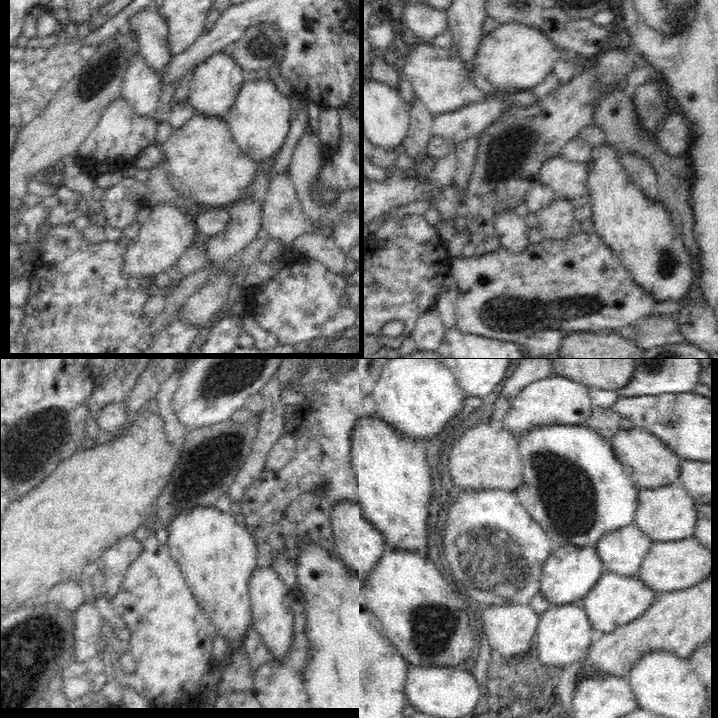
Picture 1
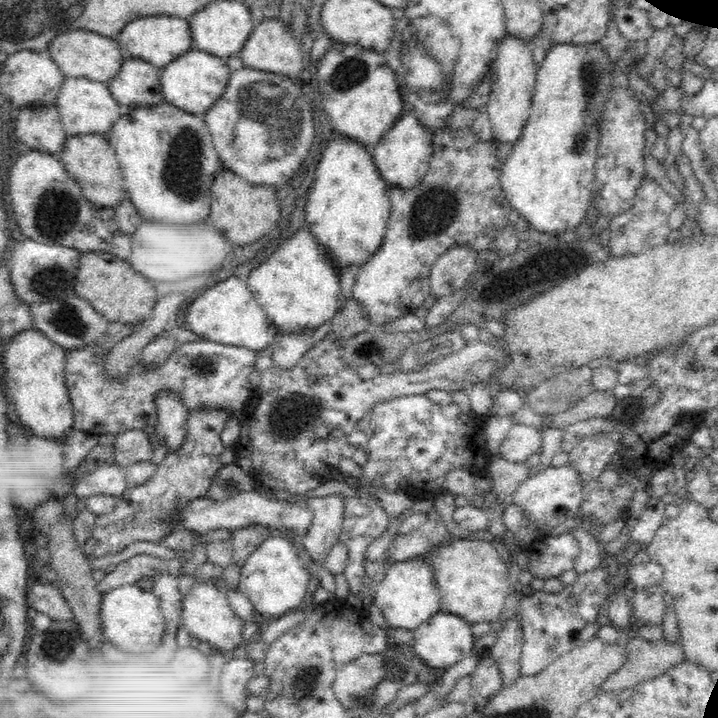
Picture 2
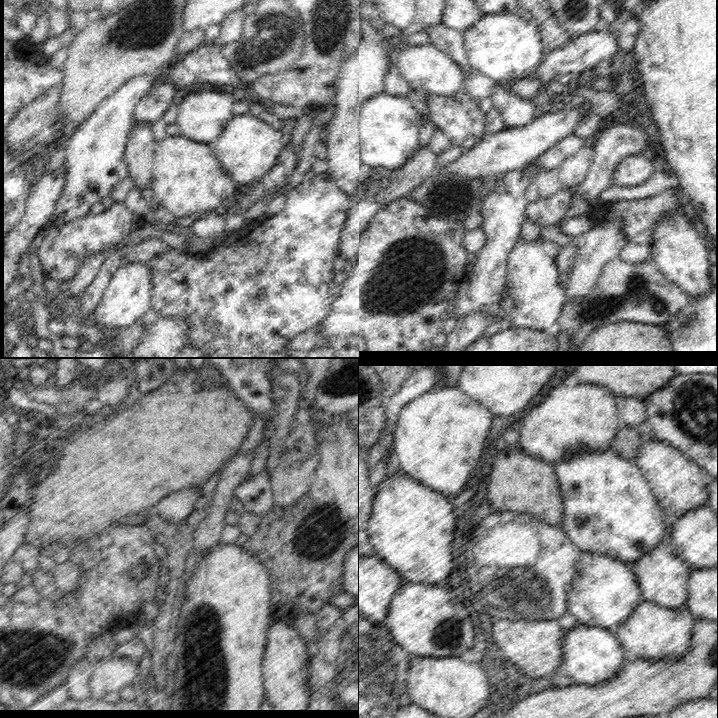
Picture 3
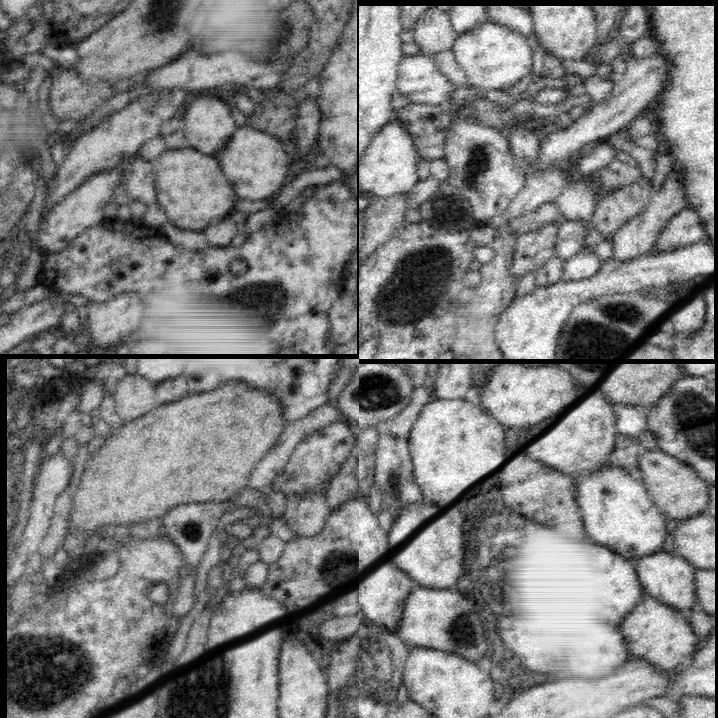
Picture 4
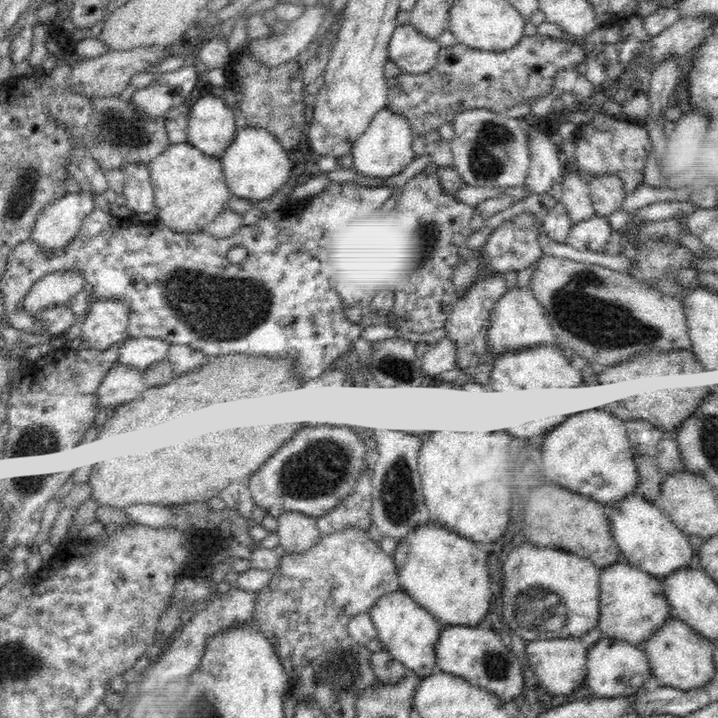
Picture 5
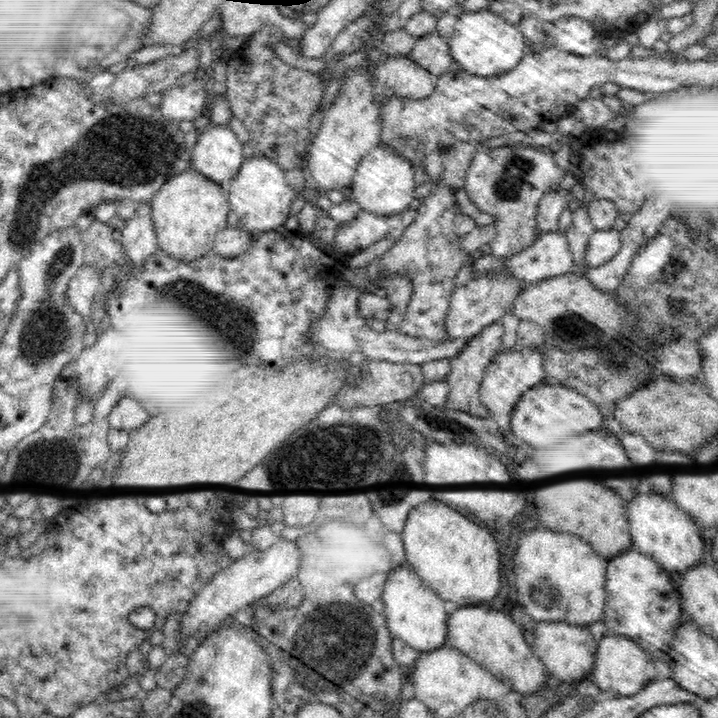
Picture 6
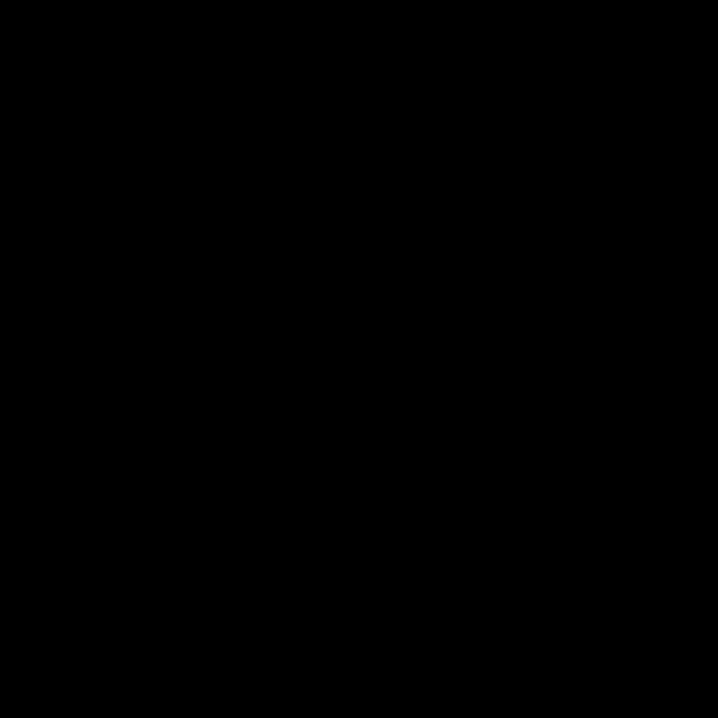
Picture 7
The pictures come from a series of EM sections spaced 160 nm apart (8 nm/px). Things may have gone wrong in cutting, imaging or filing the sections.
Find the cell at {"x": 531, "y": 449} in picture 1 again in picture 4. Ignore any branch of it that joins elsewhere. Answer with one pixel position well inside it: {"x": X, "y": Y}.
{"x": 616, "y": 511}

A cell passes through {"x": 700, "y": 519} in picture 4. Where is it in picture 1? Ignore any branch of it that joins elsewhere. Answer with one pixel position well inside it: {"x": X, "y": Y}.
{"x": 668, "y": 513}

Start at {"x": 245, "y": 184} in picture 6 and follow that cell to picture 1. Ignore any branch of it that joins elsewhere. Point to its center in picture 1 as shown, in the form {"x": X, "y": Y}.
{"x": 260, "y": 120}

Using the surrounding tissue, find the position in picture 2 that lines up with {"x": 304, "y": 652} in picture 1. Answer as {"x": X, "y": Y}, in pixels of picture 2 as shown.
{"x": 495, "y": 71}

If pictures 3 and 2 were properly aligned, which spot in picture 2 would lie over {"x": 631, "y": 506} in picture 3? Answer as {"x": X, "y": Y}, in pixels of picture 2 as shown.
{"x": 135, "y": 143}

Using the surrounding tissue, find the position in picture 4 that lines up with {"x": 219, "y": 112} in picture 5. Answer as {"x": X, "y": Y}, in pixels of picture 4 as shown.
{"x": 220, "y": 121}

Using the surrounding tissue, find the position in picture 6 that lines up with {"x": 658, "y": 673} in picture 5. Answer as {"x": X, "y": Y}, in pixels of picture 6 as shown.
{"x": 657, "y": 662}

